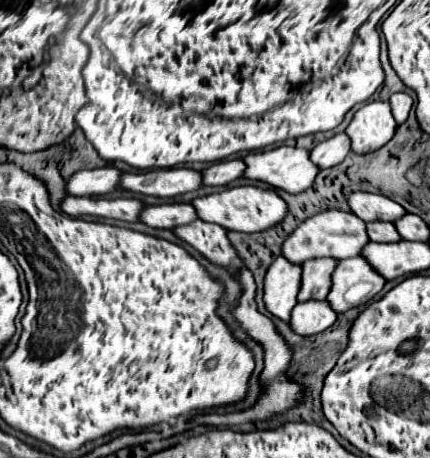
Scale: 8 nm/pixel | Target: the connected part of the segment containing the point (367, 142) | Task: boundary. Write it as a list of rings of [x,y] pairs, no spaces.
[[[369,102],[359,108],[347,126],[345,134],[351,138],[355,154],[369,154],[385,146],[395,134],[397,122],[389,110],[389,102]]]

